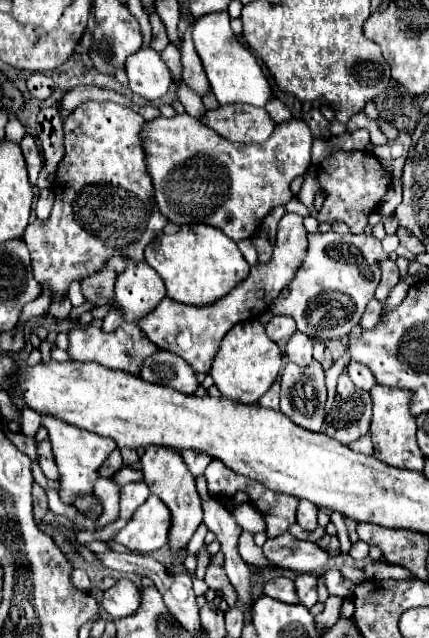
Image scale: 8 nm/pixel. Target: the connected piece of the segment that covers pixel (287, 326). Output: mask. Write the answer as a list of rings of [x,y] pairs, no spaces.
[[[272,316],[272,320],[266,324],[266,334],[274,342],[286,342],[288,336],[296,332],[296,324],[288,316]]]

